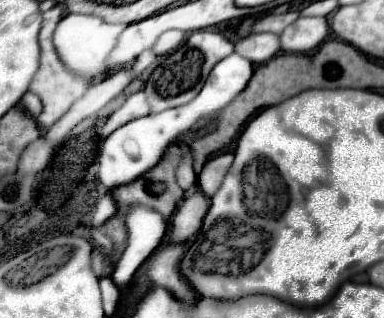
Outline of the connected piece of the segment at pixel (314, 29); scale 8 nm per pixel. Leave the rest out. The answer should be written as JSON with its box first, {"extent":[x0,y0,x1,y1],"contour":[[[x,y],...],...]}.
{"extent":[280,16,328,52],"contour":[[[300,16],[298,22],[290,24],[280,34],[280,48],[284,52],[308,52],[314,50],[324,40],[326,34],[328,34],[326,18]]]}

